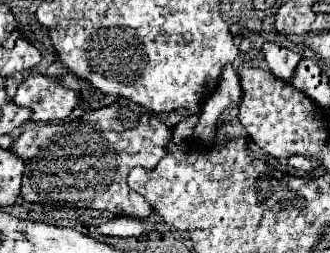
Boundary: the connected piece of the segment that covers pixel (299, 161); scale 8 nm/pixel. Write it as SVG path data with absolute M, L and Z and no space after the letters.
M296 154L296 156L290 156L290 158L288 158L288 164L290 164L292 168L304 170L304 172L310 172L310 170L314 170L314 162L312 162L310 158L306 158L306 156L300 156L300 154Z

